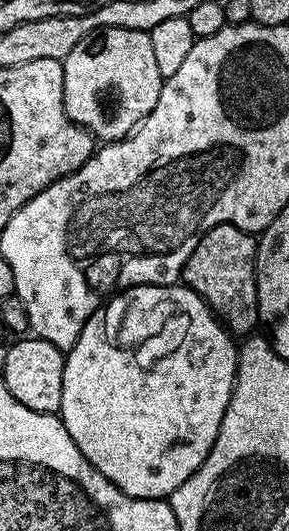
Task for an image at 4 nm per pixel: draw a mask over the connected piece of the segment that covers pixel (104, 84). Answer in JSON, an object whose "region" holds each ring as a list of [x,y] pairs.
{"region":[[[112,28],[93,30],[68,56],[61,59],[64,72],[64,108],[68,116],[78,126],[83,126],[99,143],[119,142],[138,129],[147,116],[156,108],[156,100],[160,100],[160,92],[164,79],[160,76],[160,68],[152,52],[152,40],[145,30],[132,28]]]}

